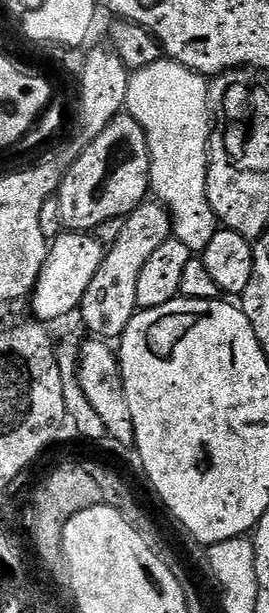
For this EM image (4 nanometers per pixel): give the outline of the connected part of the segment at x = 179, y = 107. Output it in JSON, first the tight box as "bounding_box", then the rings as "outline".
{"bounding_box":[125,59,219,255],"outline":[[[162,59],[130,76],[125,100],[125,109],[147,135],[152,196],[173,218],[173,237],[179,243],[187,243],[194,255],[205,252],[219,228],[207,199],[209,141],[215,128],[211,109],[209,113],[209,93],[210,82],[202,74],[172,59]]]}

